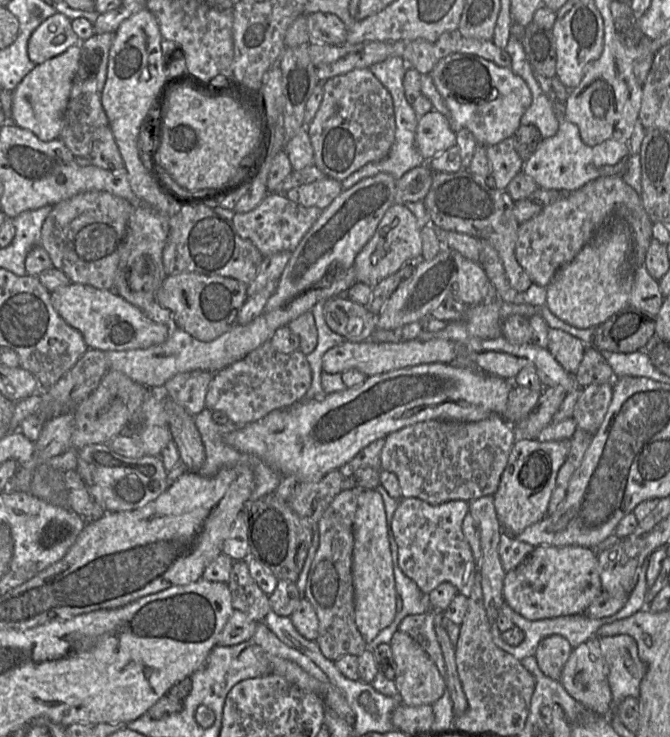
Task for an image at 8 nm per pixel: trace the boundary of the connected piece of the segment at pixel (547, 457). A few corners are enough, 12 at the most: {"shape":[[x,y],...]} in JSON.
{"shape":[[516,439],[493,495],[504,532],[546,516],[569,439]]}

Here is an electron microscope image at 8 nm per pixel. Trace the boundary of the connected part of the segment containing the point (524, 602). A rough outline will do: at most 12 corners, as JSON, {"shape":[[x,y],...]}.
{"shape":[[539,546],[506,572],[530,621],[582,614],[603,592],[598,551]]}

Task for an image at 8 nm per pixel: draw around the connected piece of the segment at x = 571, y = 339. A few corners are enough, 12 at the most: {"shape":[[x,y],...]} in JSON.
{"shape":[[548,330],[547,350],[575,374],[587,347],[562,330]]}

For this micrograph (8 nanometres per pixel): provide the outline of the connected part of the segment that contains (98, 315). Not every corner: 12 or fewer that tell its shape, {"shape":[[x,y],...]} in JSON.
{"shape":[[70,283],[51,292],[89,349],[126,351],[166,341],[112,290]]}

